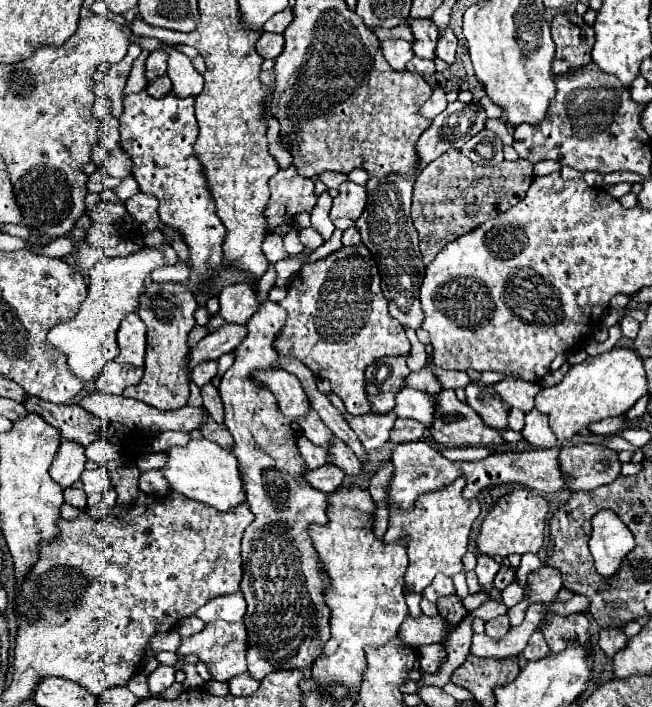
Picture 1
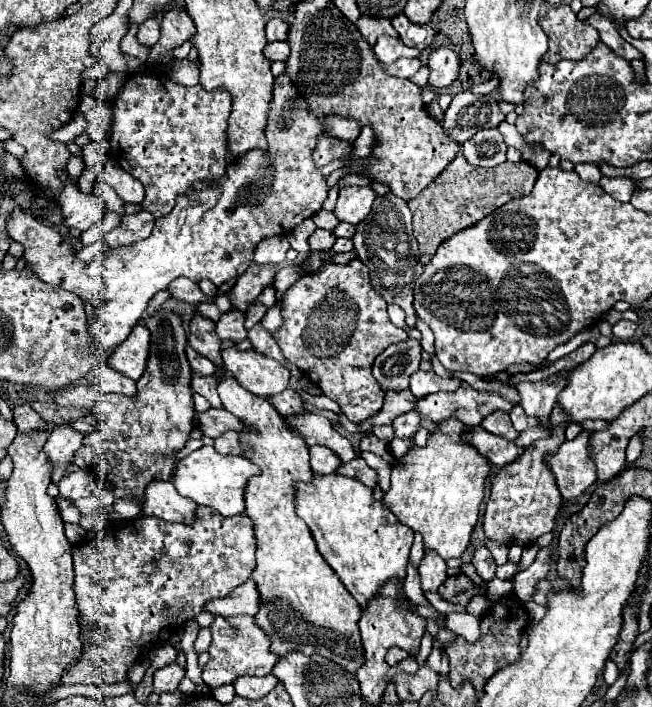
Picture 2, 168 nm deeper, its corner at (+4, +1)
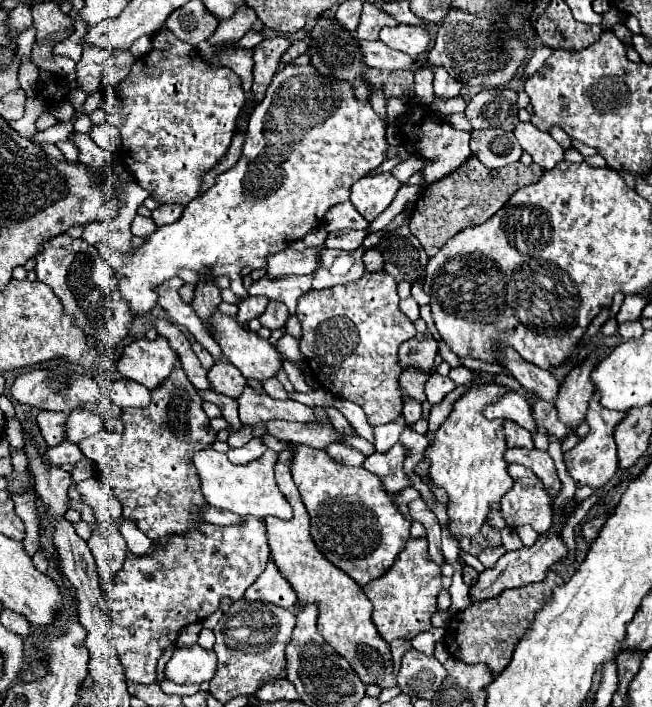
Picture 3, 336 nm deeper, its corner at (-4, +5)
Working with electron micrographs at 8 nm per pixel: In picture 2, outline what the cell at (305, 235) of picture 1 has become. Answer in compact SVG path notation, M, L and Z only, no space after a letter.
M317 228L317 230L309 236L307 242L309 242L311 252L313 252L313 250L329 250L329 248L333 246L333 242L335 242L335 234L329 232L329 230Z

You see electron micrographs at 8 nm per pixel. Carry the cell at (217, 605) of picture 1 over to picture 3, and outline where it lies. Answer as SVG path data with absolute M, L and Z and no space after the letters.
M269 560L265 572L257 578L257 582L245 592L247 600L263 600L275 606L293 608L297 604L297 592L289 586L283 574L277 570L275 562Z

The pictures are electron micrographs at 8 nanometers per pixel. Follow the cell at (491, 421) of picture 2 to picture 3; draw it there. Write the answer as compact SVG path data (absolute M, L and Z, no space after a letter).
M505 420L503 426L505 426L505 436L507 436L507 448L527 448L527 450L535 448L533 438L527 430L523 430L521 426L517 426L509 420Z

